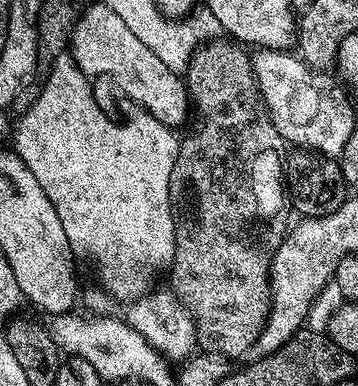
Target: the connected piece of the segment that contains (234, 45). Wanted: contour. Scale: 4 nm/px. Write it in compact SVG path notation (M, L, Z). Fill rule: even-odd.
M234 40L203 43L187 65L185 85L190 101L193 103L194 113L196 110L203 117L203 127L199 130L203 142L180 141L177 160L174 161L173 172L170 173L169 196L171 197L171 215L175 219L175 254L169 263L169 270L171 270L169 286L183 307L191 313L191 319L195 322L198 345L208 354L221 354L228 360L235 360L238 354L245 353L250 346L252 349L258 343L259 334L267 322L267 314L271 311L271 261L277 248L287 237L289 229L289 221L287 222L289 195L285 185L285 158L284 155L279 155L285 149L285 143L269 116L263 98L259 95L259 85L253 72L251 54L240 43Z

